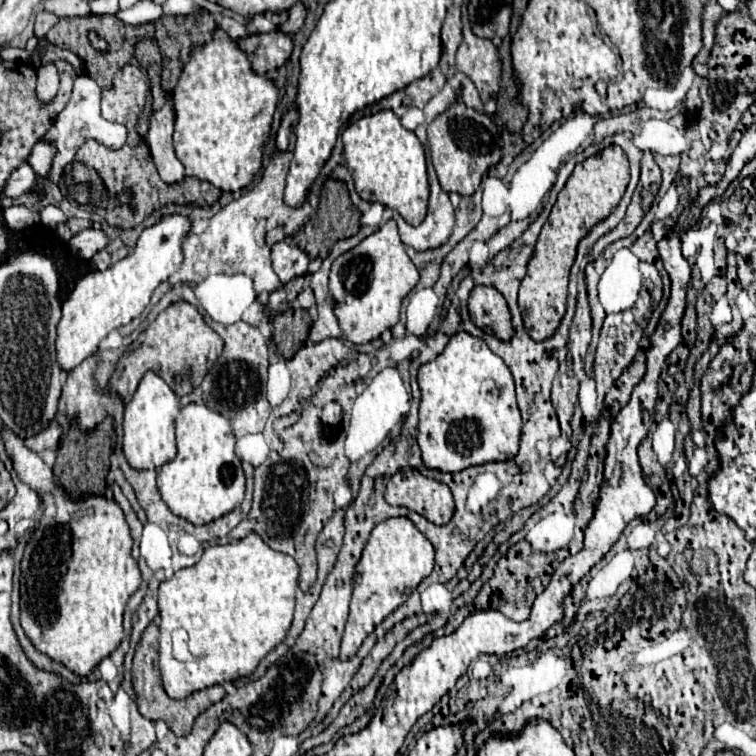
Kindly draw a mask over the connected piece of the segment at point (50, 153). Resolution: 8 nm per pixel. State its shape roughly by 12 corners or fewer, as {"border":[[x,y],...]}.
{"border":[[40,138],[28,156],[36,180],[48,176],[56,146]]}

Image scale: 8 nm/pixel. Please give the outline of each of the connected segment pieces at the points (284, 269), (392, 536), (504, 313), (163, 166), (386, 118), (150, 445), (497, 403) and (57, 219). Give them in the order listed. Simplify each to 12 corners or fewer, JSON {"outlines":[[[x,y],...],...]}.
{"outlines":[[[272,246],[272,268],[282,282],[308,274],[310,258],[298,246]],[[408,518],[370,532],[356,564],[340,660],[434,568]],[[476,286],[468,298],[472,322],[500,340],[514,330],[504,296]],[[174,102],[152,114],[145,138],[160,178],[184,178],[172,148]],[[392,110],[342,132],[360,198],[418,226],[426,154]],[[146,372],[124,414],[132,468],[176,456],[180,398]],[[482,338],[420,366],[418,444],[460,472],[516,456],[512,372]],[[54,205],[40,212],[41,223],[56,228],[67,222],[63,211]]]}

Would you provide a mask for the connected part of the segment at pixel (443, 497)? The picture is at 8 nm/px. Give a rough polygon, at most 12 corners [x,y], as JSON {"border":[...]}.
{"border":[[414,468],[386,484],[386,502],[442,526],[454,514],[446,484]]}

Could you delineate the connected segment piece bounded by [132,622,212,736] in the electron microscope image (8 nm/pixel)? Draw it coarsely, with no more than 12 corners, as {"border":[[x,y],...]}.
{"border":[[158,626],[142,632],[132,662],[136,704],[176,736],[212,706],[206,690],[182,700],[164,692]]}

